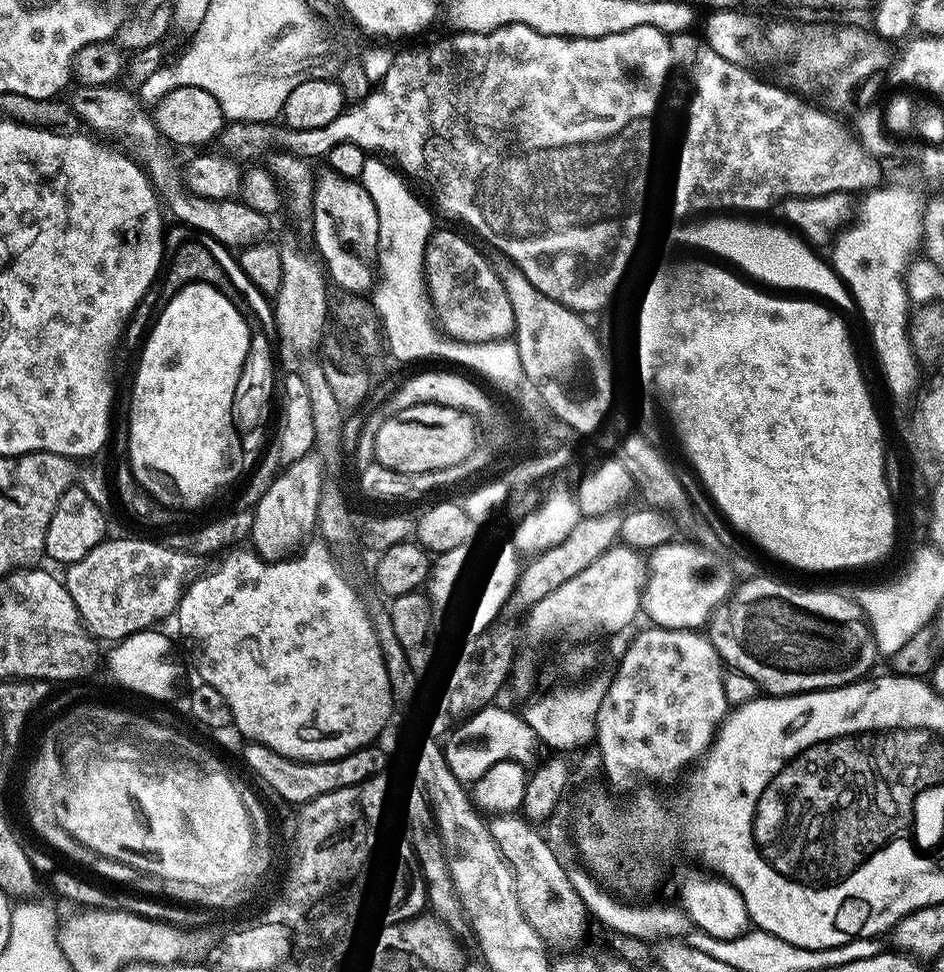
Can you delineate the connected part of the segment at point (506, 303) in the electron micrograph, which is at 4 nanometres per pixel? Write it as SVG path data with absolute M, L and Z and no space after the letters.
M436 230L425 246L424 282L435 323L454 339L472 343L511 337L514 313L501 273L496 273L487 258L467 240L469 237L464 236Z

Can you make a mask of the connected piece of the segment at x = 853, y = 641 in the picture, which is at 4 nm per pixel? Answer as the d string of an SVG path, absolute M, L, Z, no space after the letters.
M751 578L751 579L745 579L743 581L744 589L740 589L738 591L735 591L731 598L725 603L722 607L718 608L713 615L710 623L707 625L706 628L706 635L709 640L712 641L713 646L718 649L720 652L720 656L723 657L725 660L725 663L727 665L730 665L732 667L732 664L734 667L737 668L738 671L741 672L744 676L749 676L750 679L753 680L754 683L757 684L760 688L765 688L765 693L771 694L772 696L798 696L802 692L823 692L826 688L843 688L845 684L855 684L857 680L865 679L873 671L871 670L872 667L876 664L876 656L878 657L878 649L876 647L876 639L874 638L874 634L872 633L872 629L865 617L863 608L860 607L859 604L856 603L855 599L849 598L843 596L840 592L815 592L812 588L795 588L792 584L783 584L780 580L758 580L758 578Z

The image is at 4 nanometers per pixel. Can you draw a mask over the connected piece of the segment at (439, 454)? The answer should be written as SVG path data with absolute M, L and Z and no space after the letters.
M428 406L414 407L378 426L373 438L373 458L375 463L394 472L418 474L442 470L461 462L471 452L477 433L476 421L458 409L437 407L433 411Z

